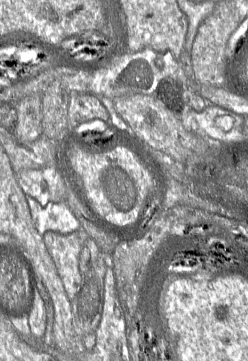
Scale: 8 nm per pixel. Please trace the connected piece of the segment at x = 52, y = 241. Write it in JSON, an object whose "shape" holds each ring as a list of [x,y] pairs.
{"shape":[[[81,227],[70,234],[46,231],[42,237],[64,284],[66,294],[72,301],[84,277],[79,267],[80,254],[90,236]]]}

